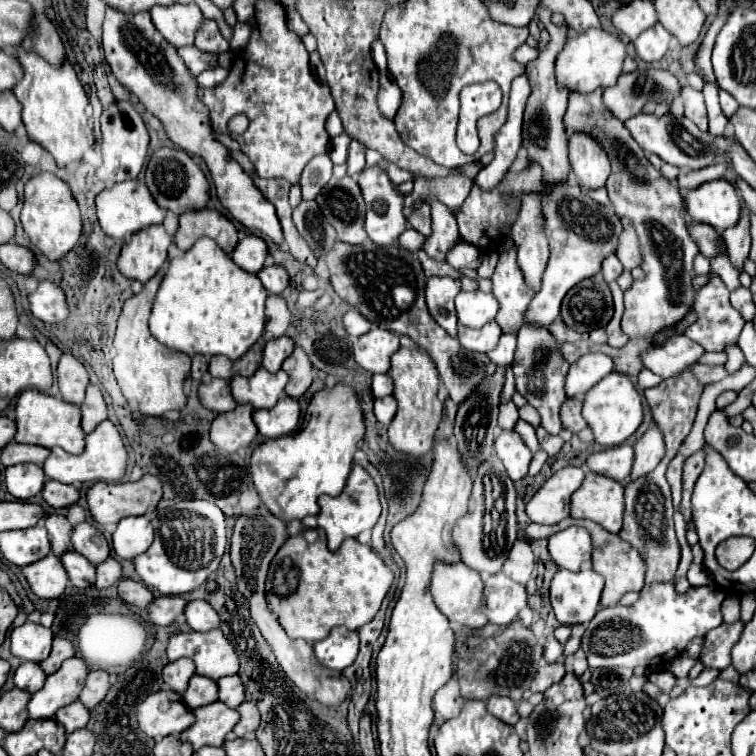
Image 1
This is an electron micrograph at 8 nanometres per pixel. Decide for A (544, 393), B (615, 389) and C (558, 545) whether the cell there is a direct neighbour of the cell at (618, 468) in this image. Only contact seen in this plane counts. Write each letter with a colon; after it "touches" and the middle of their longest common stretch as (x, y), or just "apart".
A: apart
B: touches (613, 445)
C: apart

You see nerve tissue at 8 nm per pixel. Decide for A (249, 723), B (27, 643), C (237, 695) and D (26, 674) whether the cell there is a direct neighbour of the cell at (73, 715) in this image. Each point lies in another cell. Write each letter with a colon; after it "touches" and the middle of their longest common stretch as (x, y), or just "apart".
A: apart
B: apart
C: apart
D: apart

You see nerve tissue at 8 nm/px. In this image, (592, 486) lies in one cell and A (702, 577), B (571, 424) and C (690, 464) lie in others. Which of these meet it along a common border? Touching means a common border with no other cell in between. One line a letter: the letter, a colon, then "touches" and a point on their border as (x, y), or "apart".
A: apart
B: apart
C: apart

